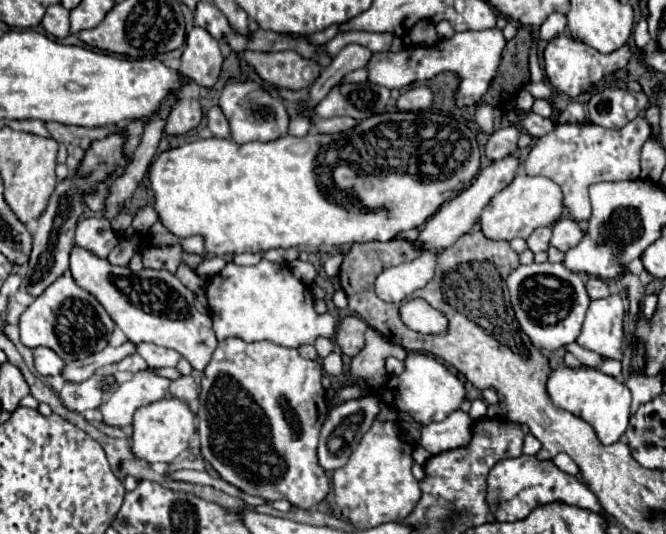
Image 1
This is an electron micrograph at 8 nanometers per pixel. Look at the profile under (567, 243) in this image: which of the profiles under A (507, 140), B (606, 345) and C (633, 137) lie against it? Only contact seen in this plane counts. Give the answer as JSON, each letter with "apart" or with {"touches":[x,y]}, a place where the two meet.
{"A":"apart","B":"apart","C":{"touches":[573,219]}}

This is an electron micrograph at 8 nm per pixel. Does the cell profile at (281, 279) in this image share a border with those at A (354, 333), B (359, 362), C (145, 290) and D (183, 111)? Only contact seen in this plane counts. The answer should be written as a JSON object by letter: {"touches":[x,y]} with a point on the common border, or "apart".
{"A":{"touches":[335,329]},"B":"apart","C":{"touches":[212,327]},"D":"apart"}

